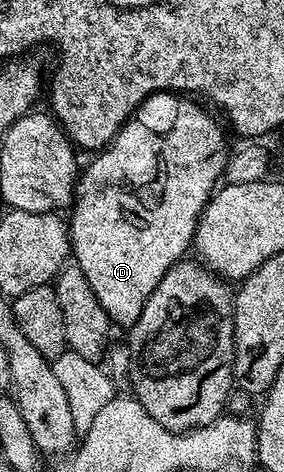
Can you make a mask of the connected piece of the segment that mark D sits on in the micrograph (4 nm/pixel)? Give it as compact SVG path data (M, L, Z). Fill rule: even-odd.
M156 92L152 96L147 96L141 102L139 108L136 109L132 119L120 127L120 132L112 139L111 144L99 154L93 155L96 157L89 162L88 169L85 172L83 169L79 173L68 226L68 235L72 241L71 259L74 261L75 267L82 270L90 290L94 290L94 298L98 298L98 302L108 314L109 321L115 327L117 324L118 327L124 328L123 330L131 330L138 322L138 318L142 314L154 286L158 286L158 282L162 282L162 278L175 264L179 264L181 260L185 259L187 252L184 251L187 248L189 251L189 248L193 245L200 215L203 214L204 207L212 199L222 177L225 175L229 158L229 153L224 152L224 132L226 133L226 128L219 119L216 121L207 110L209 111L203 103L197 102L184 94Z

